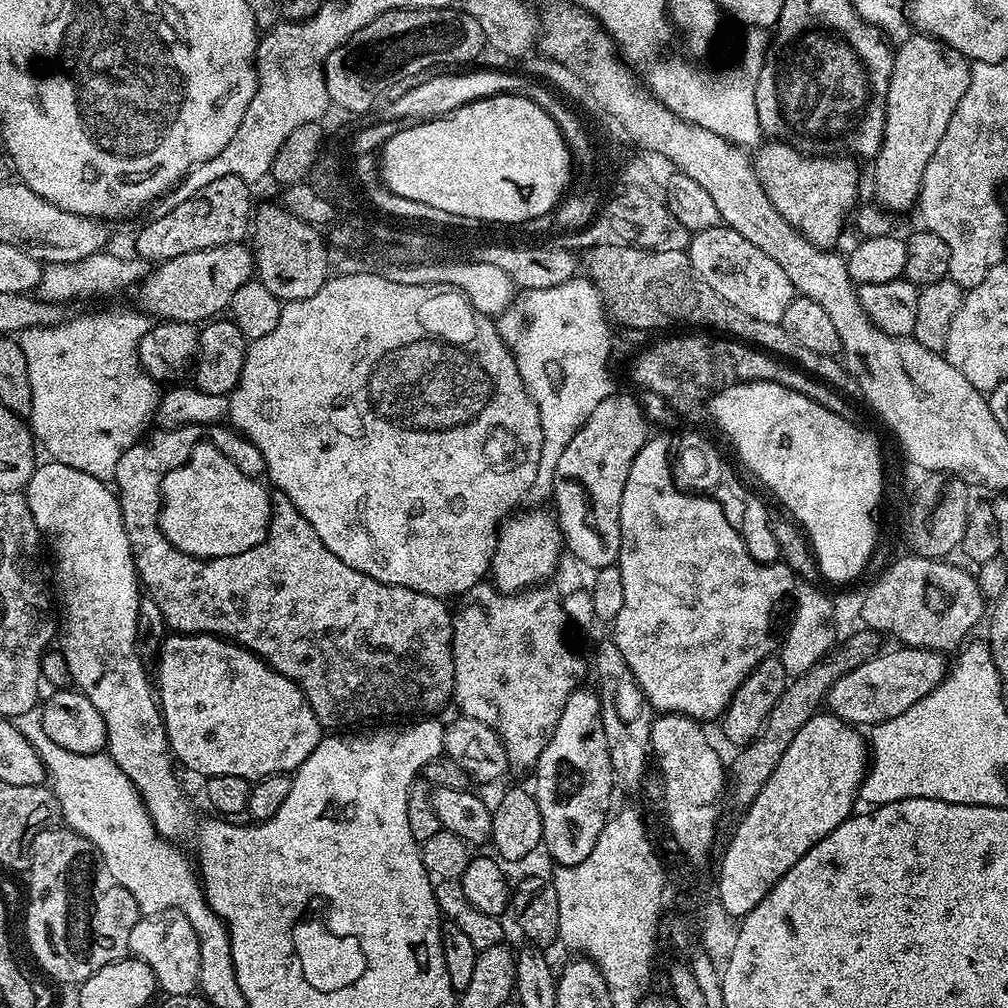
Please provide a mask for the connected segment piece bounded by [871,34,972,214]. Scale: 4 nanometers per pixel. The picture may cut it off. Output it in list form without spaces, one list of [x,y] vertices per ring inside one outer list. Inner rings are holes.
[[[913,34],[909,40],[902,42],[895,49],[892,58],[892,77],[886,94],[884,137],[882,146],[871,161],[872,188],[876,191],[875,203],[879,207],[892,214],[917,207],[926,162],[930,162],[934,150],[938,150],[938,142],[942,142],[942,134],[946,134],[946,126],[950,126],[950,118],[958,102],[962,102],[962,94],[966,94],[966,86],[970,86],[971,73],[972,64],[966,57],[932,36]]]

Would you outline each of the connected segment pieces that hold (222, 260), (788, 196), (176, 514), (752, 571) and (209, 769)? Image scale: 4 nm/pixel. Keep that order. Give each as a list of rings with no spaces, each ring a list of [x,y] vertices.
[[[243,243],[227,244],[206,250],[178,254],[178,258],[161,260],[156,268],[139,281],[140,304],[149,317],[199,325],[219,317],[231,305],[238,286],[254,276],[254,252]]]
[[[783,142],[761,143],[754,152],[756,177],[774,210],[778,210],[784,221],[809,244],[825,250],[837,247],[844,223],[847,220],[849,223],[850,213],[857,207],[856,183],[860,180],[855,159],[844,154],[832,155],[805,154]]]
[[[205,440],[196,444],[187,462],[163,478],[160,529],[176,549],[200,559],[245,553],[268,536],[272,496],[257,477],[248,476]]]
[[[653,435],[647,442],[642,446],[642,450],[638,450],[638,458],[634,458],[634,466],[630,466],[630,475],[626,477],[626,490],[622,490],[622,510],[620,511],[620,558],[618,561],[618,567],[620,573],[622,574],[622,591],[623,591],[623,601],[622,610],[618,613],[618,618],[611,625],[612,632],[611,635],[614,637],[615,644],[618,646],[618,650],[622,652],[622,656],[626,660],[626,664],[633,671],[634,678],[637,679],[638,686],[642,688],[645,692],[646,698],[652,704],[653,709],[657,713],[667,714],[670,712],[676,712],[680,716],[688,716],[692,720],[698,720],[701,722],[707,722],[707,720],[712,720],[715,718],[723,717],[724,711],[728,709],[729,702],[732,701],[732,695],[738,690],[738,686],[742,686],[742,682],[746,677],[753,672],[760,663],[765,660],[767,656],[773,655],[778,648],[778,636],[776,640],[776,615],[780,612],[780,603],[784,599],[791,597],[794,592],[794,573],[787,567],[783,562],[775,562],[773,564],[759,564],[747,553],[746,546],[743,544],[743,540],[740,537],[737,525],[733,523],[730,519],[728,521],[728,516],[724,513],[726,510],[725,505],[720,503],[708,496],[689,494],[687,492],[680,492],[676,488],[674,482],[672,481],[671,474],[672,462],[670,459],[670,446],[668,448],[668,440],[664,436]]]
[[[206,632],[169,634],[165,636],[163,644],[159,645],[159,660],[160,665],[156,668],[156,676],[154,672],[154,688],[158,693],[160,715],[164,717],[164,729],[168,731],[168,746],[172,749],[173,757],[179,763],[181,760],[190,771],[197,772],[200,778],[234,774],[238,778],[246,778],[249,782],[255,782],[263,776],[292,774],[302,766],[302,762],[306,762],[306,758],[310,758],[314,746],[318,746],[318,742],[322,739],[320,720],[314,714],[310,702],[304,697],[300,687],[290,678],[278,674],[265,660],[253,654],[250,649],[243,648],[241,644],[234,644],[230,640],[225,640],[223,636],[213,636]]]

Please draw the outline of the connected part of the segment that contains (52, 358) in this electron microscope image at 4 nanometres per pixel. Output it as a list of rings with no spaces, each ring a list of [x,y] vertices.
[[[135,311],[92,312],[89,316],[65,319],[50,328],[27,328],[18,336],[30,374],[33,437],[55,463],[82,470],[105,482],[115,481],[118,458],[149,431],[148,420],[150,424],[155,417],[162,395],[161,385],[145,372],[138,358],[138,346],[148,333],[150,320],[143,311]]]

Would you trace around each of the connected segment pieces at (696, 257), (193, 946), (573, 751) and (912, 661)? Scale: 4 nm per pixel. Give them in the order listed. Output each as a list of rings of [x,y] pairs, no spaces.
[[[727,226],[704,229],[689,239],[686,251],[692,271],[707,282],[714,294],[726,298],[730,306],[738,306],[742,314],[758,318],[758,322],[783,321],[786,306],[790,306],[797,290],[790,278],[786,278],[786,270],[782,270],[770,254],[762,254],[754,242],[742,238],[738,230]]]
[[[176,908],[159,912],[153,916],[141,916],[130,930],[129,953],[135,959],[146,962],[155,974],[157,987],[165,995],[188,995],[199,987],[201,954],[198,950],[198,936],[186,914]]]
[[[581,686],[566,700],[566,706],[558,718],[556,728],[548,737],[542,754],[536,760],[534,775],[536,775],[534,795],[538,802],[538,810],[542,810],[543,847],[545,849],[548,847],[548,852],[556,859],[557,865],[582,862],[584,858],[589,857],[594,844],[598,842],[599,835],[602,834],[604,824],[610,817],[608,807],[611,806],[612,794],[614,795],[610,752],[606,746],[600,696],[596,690]]]
[[[896,647],[900,648],[893,652],[881,651],[862,662],[862,666],[850,670],[850,674],[838,678],[838,682],[834,682],[834,686],[828,691],[827,711],[853,726],[875,726],[890,718],[898,718],[898,714],[910,710],[914,702],[926,698],[930,690],[944,681],[946,660],[941,653],[932,652],[928,648]]]

